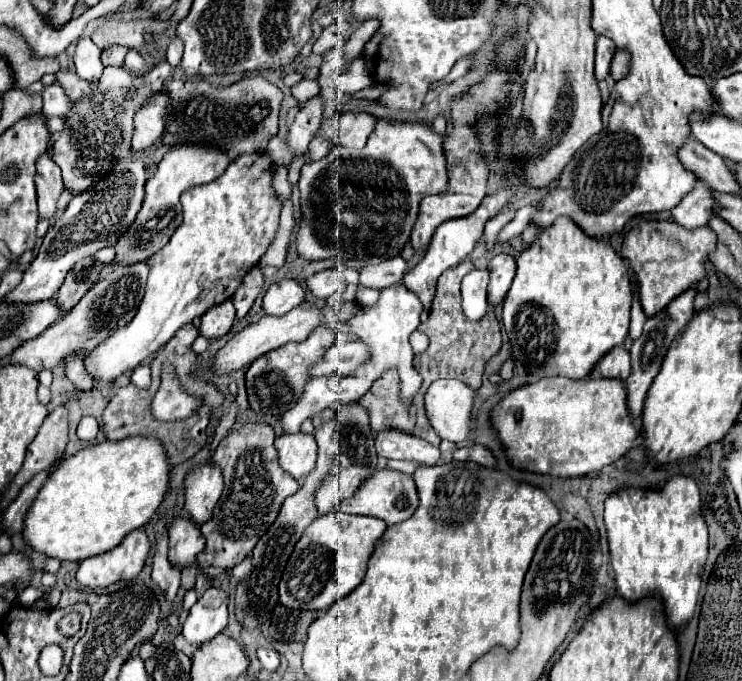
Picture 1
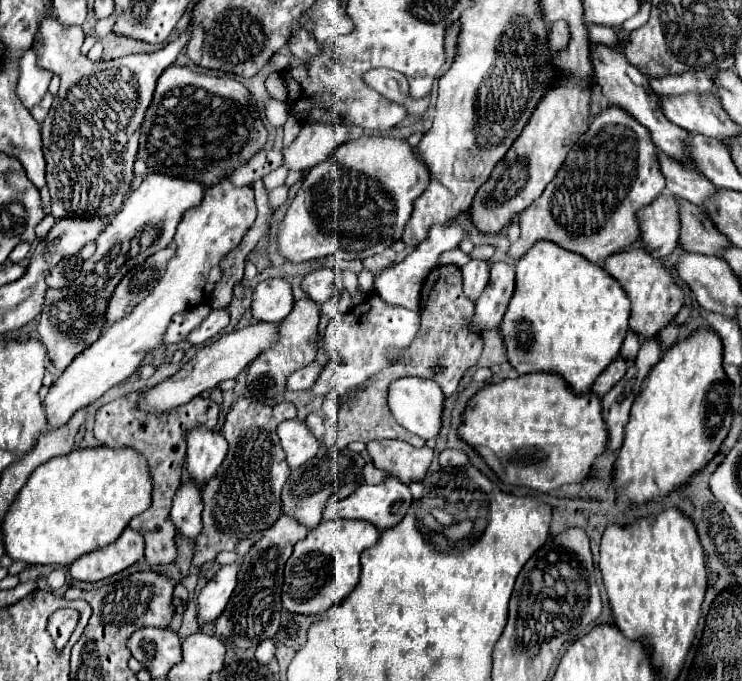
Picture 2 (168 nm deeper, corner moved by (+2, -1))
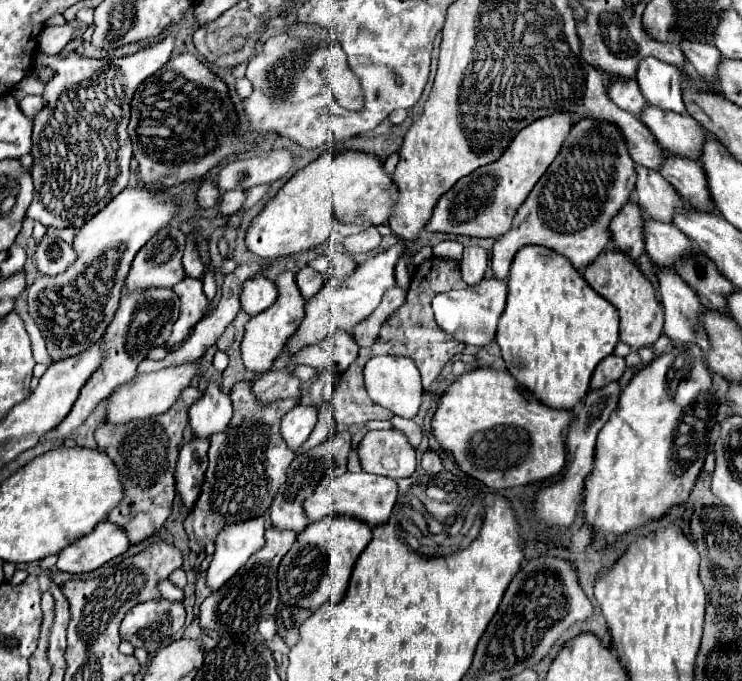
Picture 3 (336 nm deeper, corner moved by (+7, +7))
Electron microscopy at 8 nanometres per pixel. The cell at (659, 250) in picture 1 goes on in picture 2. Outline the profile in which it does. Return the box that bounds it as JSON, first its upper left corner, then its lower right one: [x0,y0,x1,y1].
[603,250,683,338]

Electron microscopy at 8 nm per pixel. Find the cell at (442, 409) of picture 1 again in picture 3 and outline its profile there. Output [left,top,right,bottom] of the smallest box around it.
[364,356,424,420]

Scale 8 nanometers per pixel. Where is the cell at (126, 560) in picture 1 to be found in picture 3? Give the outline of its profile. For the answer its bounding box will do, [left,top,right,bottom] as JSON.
[58,520,130,574]

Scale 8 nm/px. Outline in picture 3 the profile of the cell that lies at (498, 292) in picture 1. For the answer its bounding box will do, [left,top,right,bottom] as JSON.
[432,276,508,346]

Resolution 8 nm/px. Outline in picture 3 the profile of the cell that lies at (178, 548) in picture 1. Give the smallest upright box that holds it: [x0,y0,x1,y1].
[174,440,208,510]

